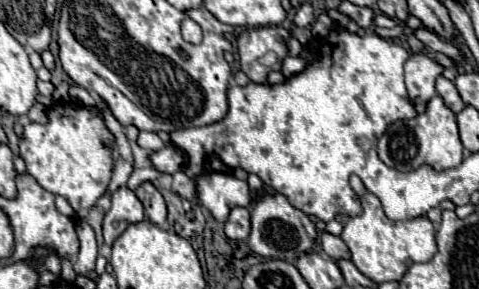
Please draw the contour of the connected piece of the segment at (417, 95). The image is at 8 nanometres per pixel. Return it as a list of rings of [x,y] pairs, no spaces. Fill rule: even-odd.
[[[416,54],[408,58],[404,70],[406,70],[406,88],[410,100],[414,104],[426,104],[436,94],[434,80],[436,76],[440,76],[442,66],[438,66],[424,54]]]

